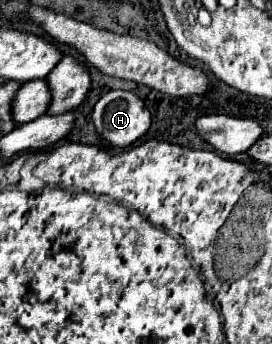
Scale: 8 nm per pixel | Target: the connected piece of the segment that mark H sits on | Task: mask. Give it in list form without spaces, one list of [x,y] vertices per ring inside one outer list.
[[[111,90],[101,96],[91,118],[99,136],[113,148],[131,146],[151,126],[151,114],[145,104],[125,90]]]

